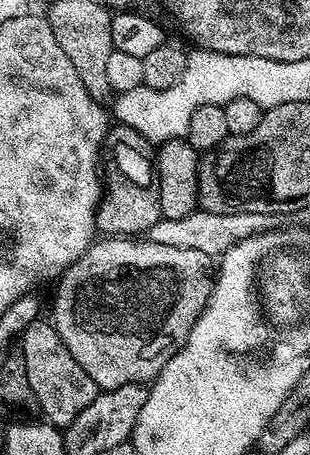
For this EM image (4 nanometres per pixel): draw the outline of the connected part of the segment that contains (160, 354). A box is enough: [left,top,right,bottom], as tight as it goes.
[52,237,215,391]

